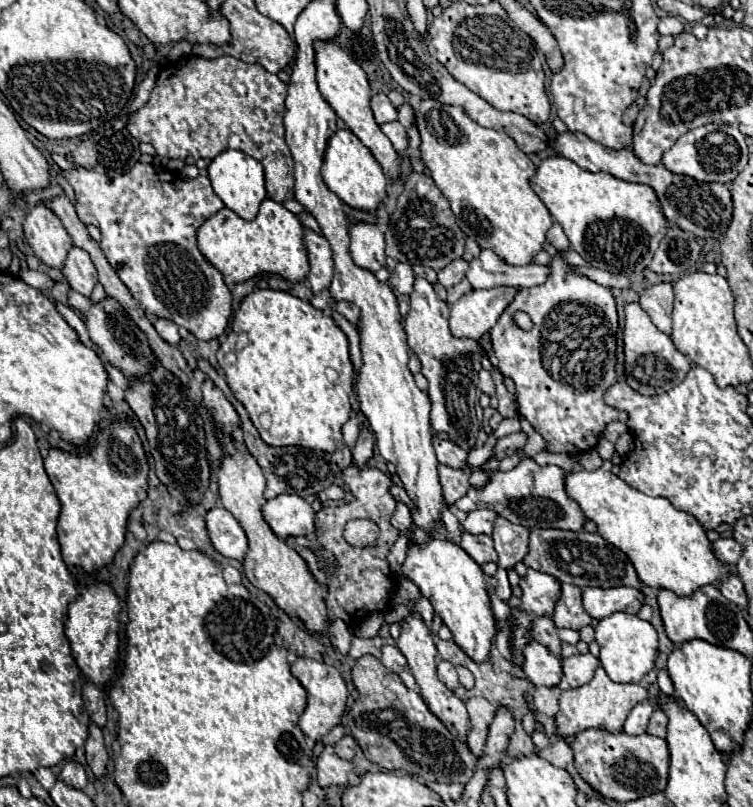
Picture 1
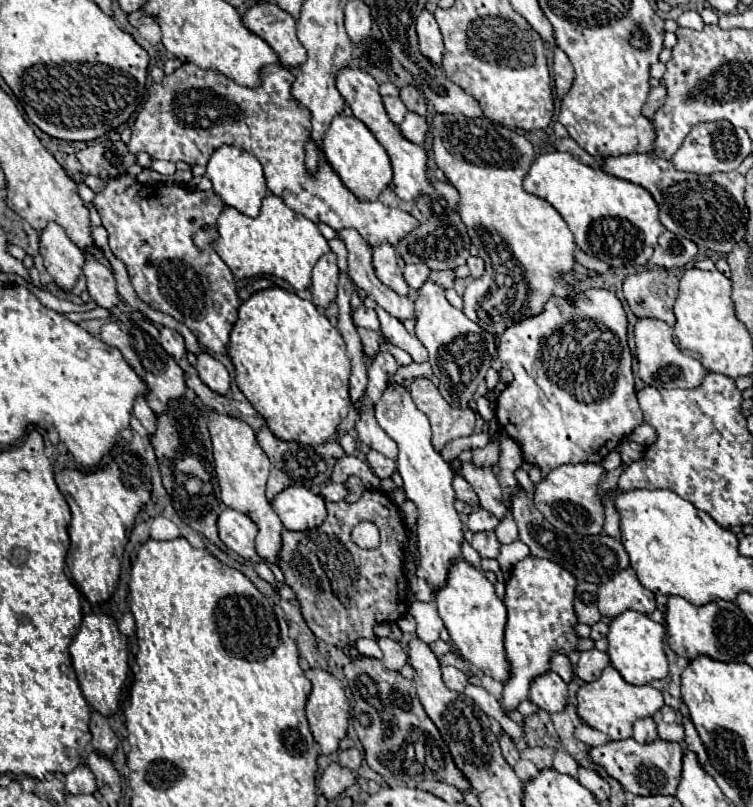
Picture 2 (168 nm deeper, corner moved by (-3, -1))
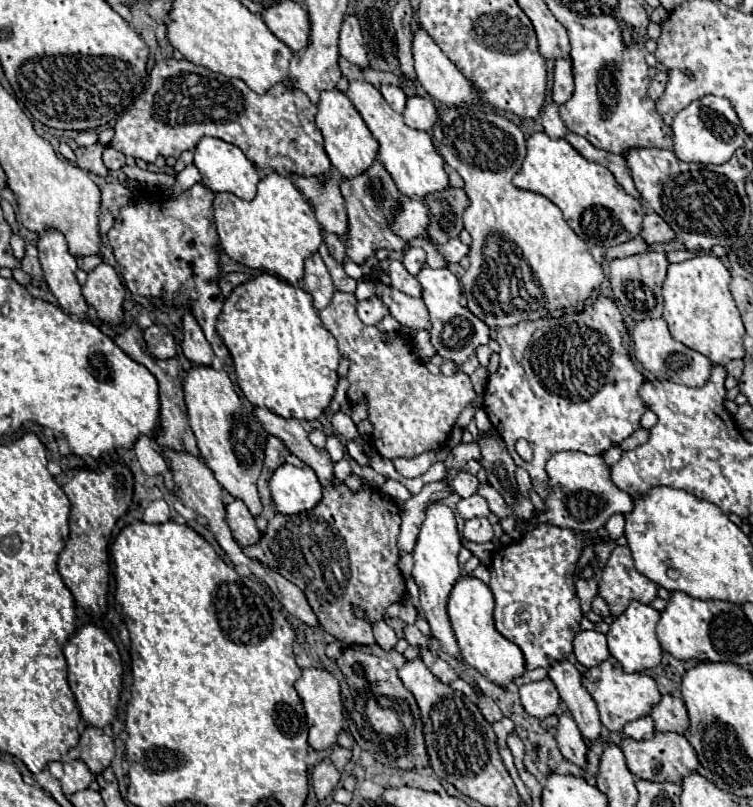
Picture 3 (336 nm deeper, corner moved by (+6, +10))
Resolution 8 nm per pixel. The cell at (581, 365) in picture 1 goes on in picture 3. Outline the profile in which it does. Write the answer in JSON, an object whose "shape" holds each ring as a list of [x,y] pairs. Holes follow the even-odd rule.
{"shape":[[[599,295],[589,307],[575,315],[563,317],[543,317],[539,321],[521,321],[513,327],[497,329],[497,343],[501,345],[499,357],[501,365],[497,373],[489,375],[483,409],[489,415],[493,427],[503,437],[513,461],[517,467],[523,467],[535,491],[545,497],[547,495],[547,473],[545,463],[557,451],[583,451],[587,455],[599,455],[613,445],[619,445],[625,437],[639,429],[639,419],[645,413],[645,405],[639,399],[637,391],[645,381],[643,375],[635,369],[629,359],[629,335],[623,323],[623,317],[617,305]],[[517,439],[527,439],[533,451],[533,459],[527,463],[515,451]]]}

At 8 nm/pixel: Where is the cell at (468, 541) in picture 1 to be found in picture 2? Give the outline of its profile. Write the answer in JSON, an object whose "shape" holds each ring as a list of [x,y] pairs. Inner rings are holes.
{"shape":[[[478,532],[474,534],[472,548],[482,556],[482,558],[498,558],[500,554],[500,542],[494,532]]]}

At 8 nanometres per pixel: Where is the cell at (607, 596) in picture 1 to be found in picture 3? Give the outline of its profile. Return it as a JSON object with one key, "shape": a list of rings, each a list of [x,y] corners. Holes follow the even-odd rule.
{"shape":[[[615,547],[599,581],[599,597],[609,605],[611,615],[617,617],[631,601],[651,603],[657,597],[657,585],[635,571],[627,547]]]}

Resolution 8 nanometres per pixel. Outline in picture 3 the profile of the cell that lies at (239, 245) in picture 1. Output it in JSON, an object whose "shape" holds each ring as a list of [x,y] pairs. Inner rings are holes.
{"shape":[[[269,173],[259,181],[253,201],[239,199],[233,193],[215,193],[213,211],[221,249],[233,261],[245,267],[269,271],[291,285],[301,281],[303,259],[315,253],[323,241],[321,225],[315,219],[309,201],[299,193],[289,177],[277,173]]]}

